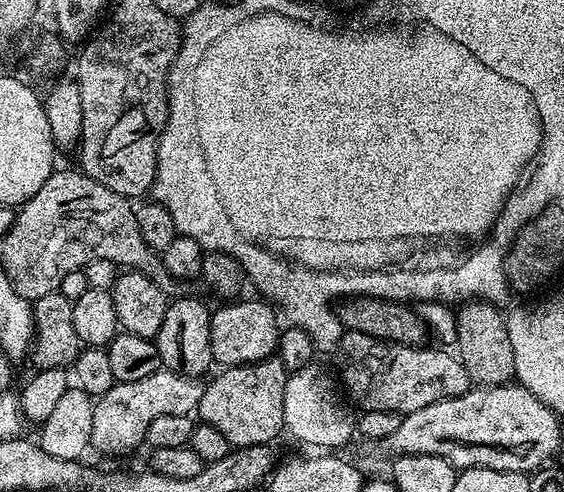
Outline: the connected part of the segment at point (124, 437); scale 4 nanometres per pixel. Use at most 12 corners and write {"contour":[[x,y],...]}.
{"contour":[[160,370],[95,400],[91,448],[131,452],[204,385]]}

